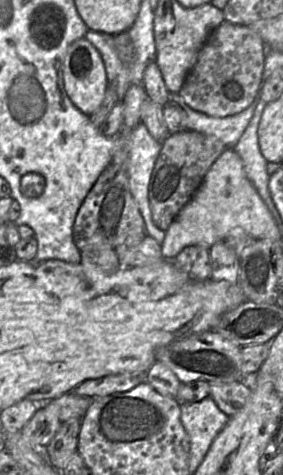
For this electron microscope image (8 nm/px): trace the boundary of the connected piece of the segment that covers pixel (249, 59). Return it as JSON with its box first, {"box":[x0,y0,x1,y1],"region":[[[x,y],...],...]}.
{"box":[178,21,266,116],"region":[[[224,21],[210,33],[178,93],[190,108],[208,116],[240,113],[259,95],[266,52],[264,41],[249,26]]]}

